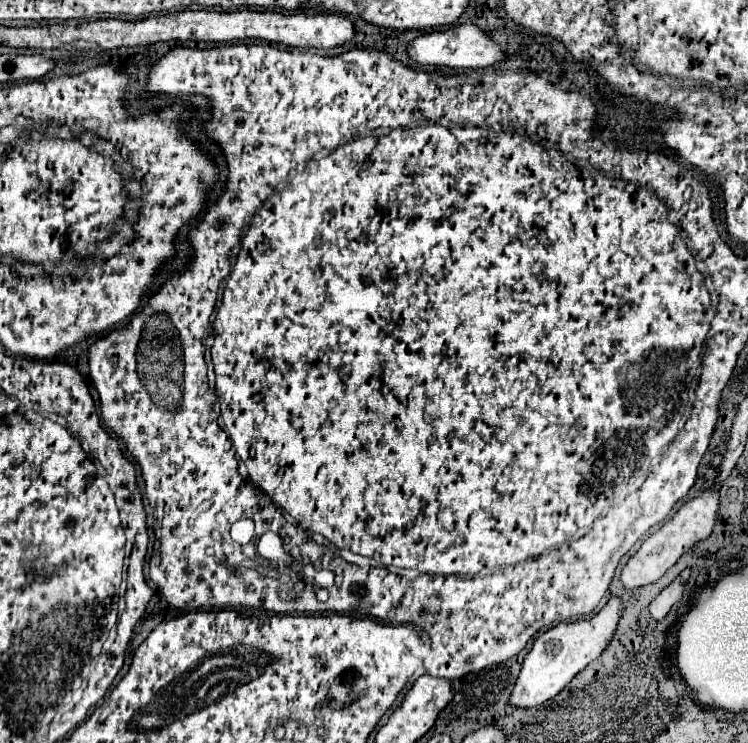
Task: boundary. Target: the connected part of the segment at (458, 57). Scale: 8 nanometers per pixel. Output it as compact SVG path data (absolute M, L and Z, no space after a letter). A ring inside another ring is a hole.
M465 23L465 25L455 25L449 27L445 31L431 31L431 33L423 33L417 39L413 39L407 47L407 57L419 65L445 65L445 67L489 67L495 65L503 59L503 51L499 45L495 45L479 27L475 27L473 23Z

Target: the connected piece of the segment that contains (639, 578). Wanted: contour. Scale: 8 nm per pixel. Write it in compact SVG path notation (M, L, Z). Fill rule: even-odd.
M703 491L699 497L685 503L667 523L661 525L655 533L651 533L639 547L639 551L625 563L621 571L621 585L629 591L639 589L643 585L655 583L659 577L665 575L665 571L677 563L677 559L693 547L697 541L707 539L711 535L715 517L717 517L717 505L719 505L719 493L717 491Z

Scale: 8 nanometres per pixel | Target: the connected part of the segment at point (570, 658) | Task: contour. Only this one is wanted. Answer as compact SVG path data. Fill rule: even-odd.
M611 599L597 615L589 619L559 623L539 633L537 639L533 641L531 651L523 659L523 667L509 697L509 705L519 709L529 709L553 699L585 665L589 665L591 661L595 661L595 657L603 653L609 639L613 637L621 613L623 613L623 603L619 599Z

